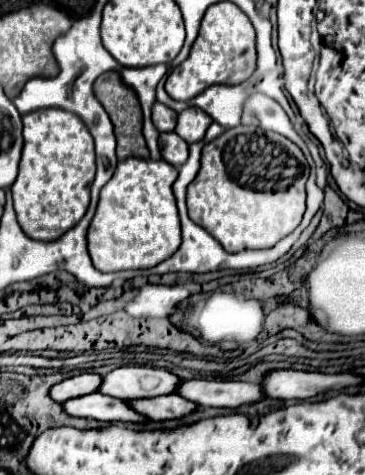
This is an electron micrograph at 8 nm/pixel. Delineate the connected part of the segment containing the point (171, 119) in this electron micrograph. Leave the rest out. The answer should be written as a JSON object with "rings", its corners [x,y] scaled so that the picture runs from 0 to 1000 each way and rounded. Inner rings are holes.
{"rings":[[[422,217],[416,225],[416,255],[433,276],[477,276],[482,267],[482,246],[488,238],[455,225],[449,217]]]}

